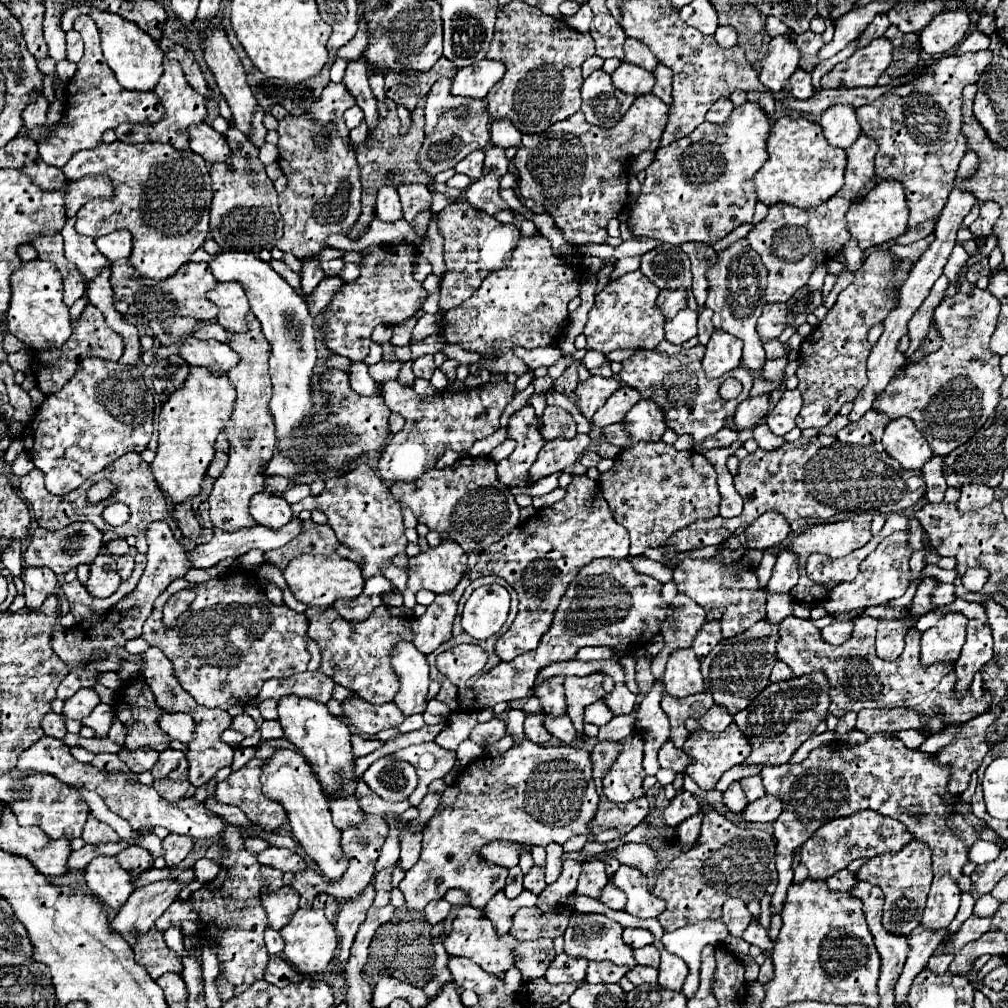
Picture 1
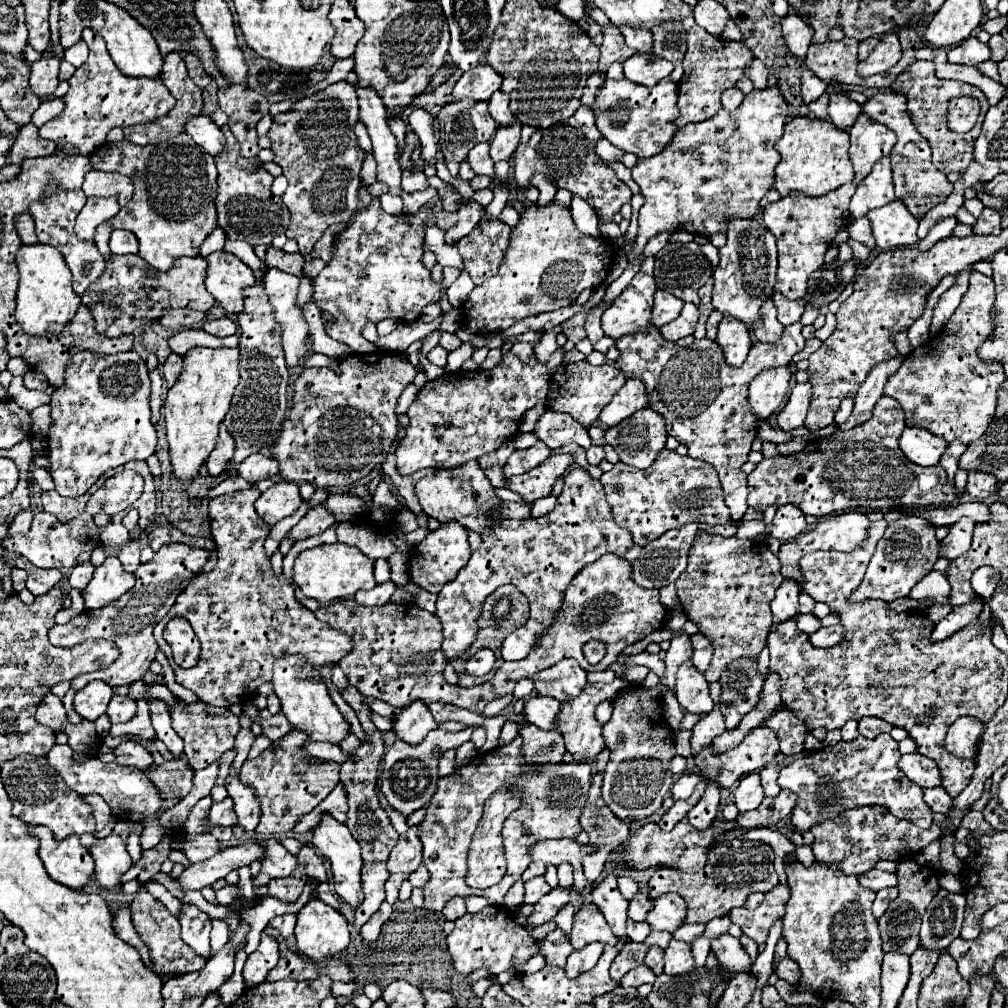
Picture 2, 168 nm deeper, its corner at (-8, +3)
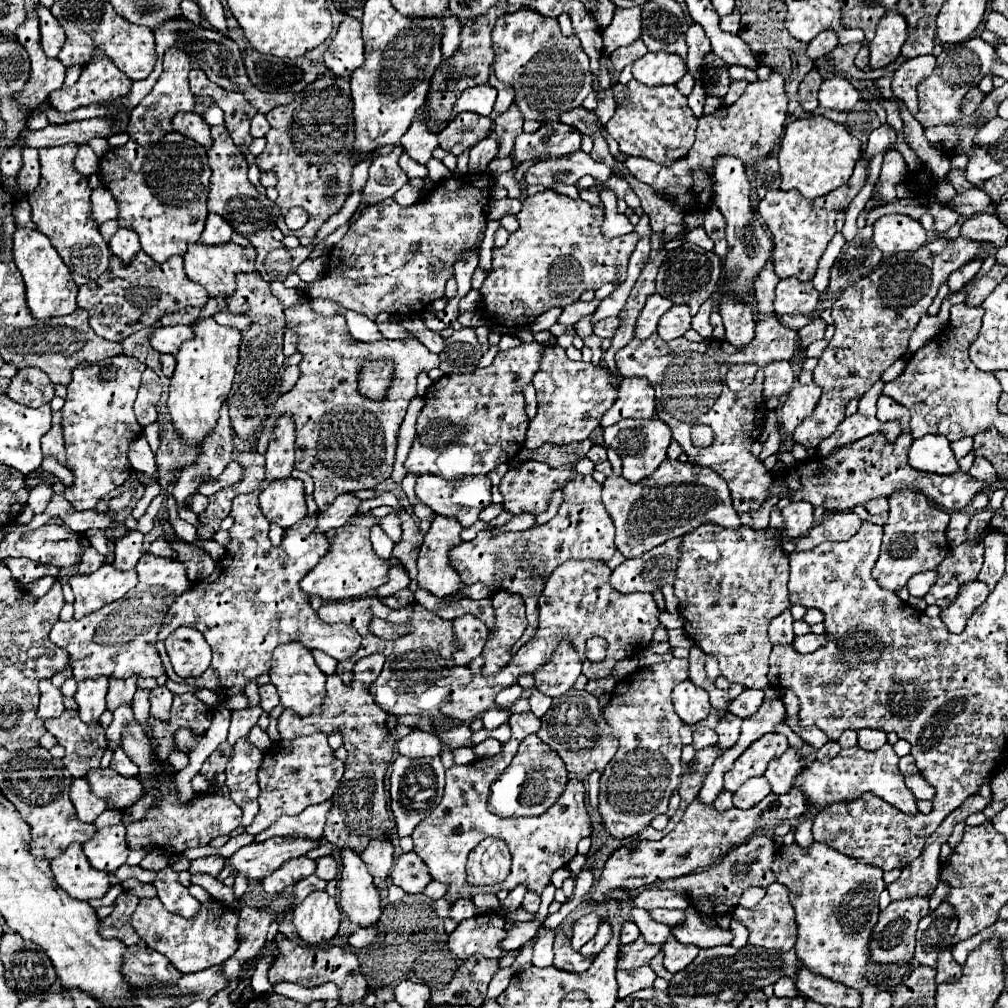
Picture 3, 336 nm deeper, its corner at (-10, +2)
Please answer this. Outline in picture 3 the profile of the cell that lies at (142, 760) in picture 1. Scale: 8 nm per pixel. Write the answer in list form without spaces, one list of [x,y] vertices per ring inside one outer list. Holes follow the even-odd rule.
[[[117,748],[113,752],[113,760],[111,760],[111,768],[121,774],[121,776],[127,776],[127,778],[135,778],[139,774],[139,768],[135,762],[131,762],[131,758],[123,752],[123,748]]]

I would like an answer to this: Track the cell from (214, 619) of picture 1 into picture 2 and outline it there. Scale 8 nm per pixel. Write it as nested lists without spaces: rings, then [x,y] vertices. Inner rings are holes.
[[[245,489],[245,491],[235,491],[229,495],[219,495],[213,497],[209,503],[209,515],[211,515],[211,531],[213,531],[213,541],[217,545],[217,567],[207,573],[207,575],[197,575],[189,585],[177,595],[173,607],[169,613],[163,617],[161,625],[155,627],[155,641],[159,649],[167,655],[173,671],[175,671],[175,681],[187,689],[191,689],[201,701],[209,701],[211,705],[217,707],[229,707],[233,703],[249,703],[255,695],[257,689],[271,681],[273,677],[273,661],[289,655],[303,655],[315,669],[323,667],[325,663],[339,661],[343,659],[349,649],[353,647],[351,639],[345,633],[333,631],[329,625],[319,621],[309,609],[305,609],[293,593],[293,585],[285,581],[285,577],[275,577],[271,563],[263,551],[263,541],[269,535],[269,525],[261,521],[261,517],[255,513],[253,503],[261,491],[257,489]],[[173,617],[185,617],[195,629],[195,635],[201,641],[201,657],[193,669],[181,669],[173,661],[169,645],[163,641],[163,629],[169,619]]]

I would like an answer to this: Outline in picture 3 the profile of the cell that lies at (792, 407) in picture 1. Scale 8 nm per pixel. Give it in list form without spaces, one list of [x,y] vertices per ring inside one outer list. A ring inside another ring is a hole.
[[[799,384],[799,386],[795,386],[789,392],[789,396],[787,396],[787,400],[781,408],[781,426],[783,426],[783,430],[791,434],[815,410],[819,398],[821,398],[821,390],[819,390],[817,384],[807,384],[807,386]]]

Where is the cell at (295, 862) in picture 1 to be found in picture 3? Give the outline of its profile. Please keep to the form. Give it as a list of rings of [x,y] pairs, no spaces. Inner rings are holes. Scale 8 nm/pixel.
[[[325,856],[317,860],[317,870],[315,874],[323,880],[333,880],[337,876],[337,862],[333,856]]]

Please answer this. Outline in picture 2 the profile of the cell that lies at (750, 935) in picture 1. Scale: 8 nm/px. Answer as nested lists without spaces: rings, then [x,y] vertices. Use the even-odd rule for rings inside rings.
[[[789,957],[777,959],[773,965],[775,965],[775,973],[779,979],[785,979],[791,985],[795,985],[799,981],[799,967],[793,959],[789,959]]]

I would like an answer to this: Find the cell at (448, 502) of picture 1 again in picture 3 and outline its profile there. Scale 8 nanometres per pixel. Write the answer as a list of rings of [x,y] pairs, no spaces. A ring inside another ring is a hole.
[[[421,474],[421,476],[417,476],[415,494],[435,514],[451,516],[451,518],[457,518],[461,522],[461,526],[471,526],[479,518],[479,512],[491,502],[491,480],[485,476],[471,476],[471,478],[461,478],[461,480],[443,480],[435,474]]]

